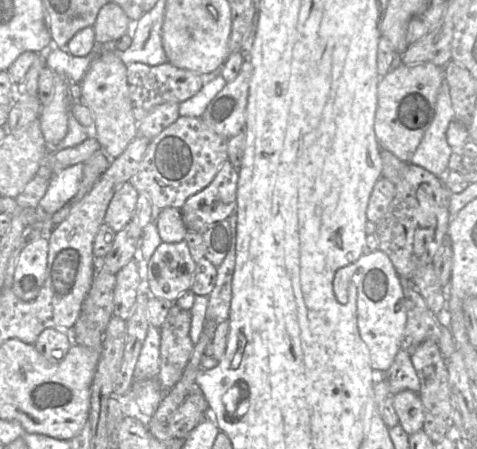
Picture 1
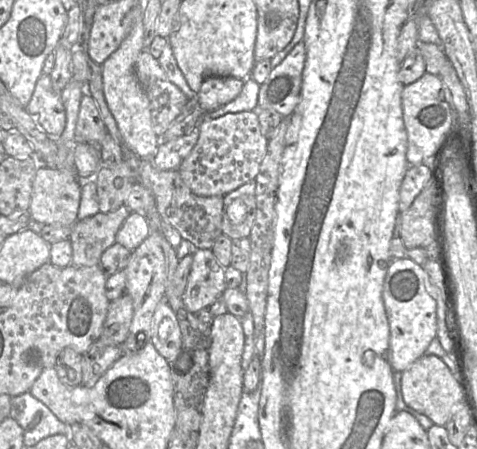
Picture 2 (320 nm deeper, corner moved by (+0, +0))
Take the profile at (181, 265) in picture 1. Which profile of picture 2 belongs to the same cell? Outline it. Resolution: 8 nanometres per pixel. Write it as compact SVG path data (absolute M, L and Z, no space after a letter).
M196 249L192 254L191 269L182 296L189 312L208 308L227 288L224 269L210 249Z

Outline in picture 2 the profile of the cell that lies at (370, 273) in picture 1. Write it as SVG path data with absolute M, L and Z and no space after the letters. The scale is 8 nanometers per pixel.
M409 258L392 259L383 283L382 300L390 329L389 361L394 372L403 372L411 364L422 357L436 337L437 333L437 302L430 295L431 283L423 267Z

